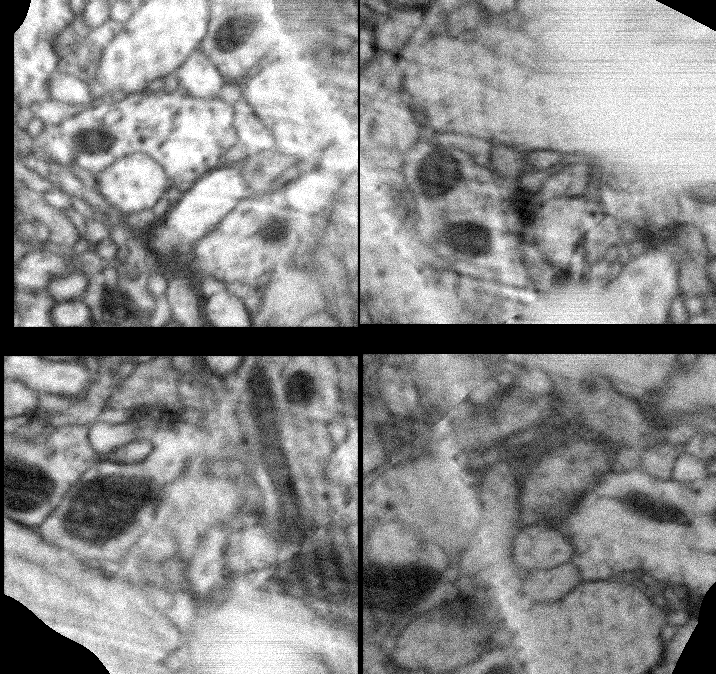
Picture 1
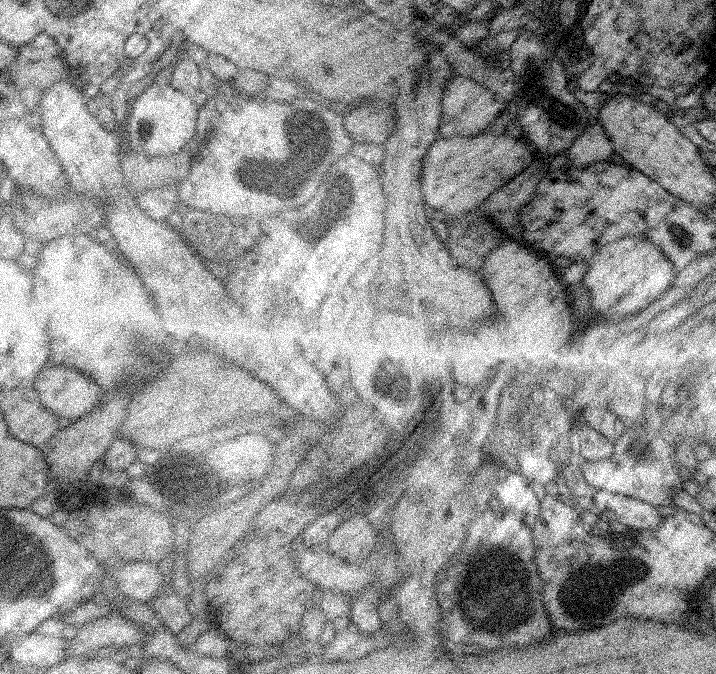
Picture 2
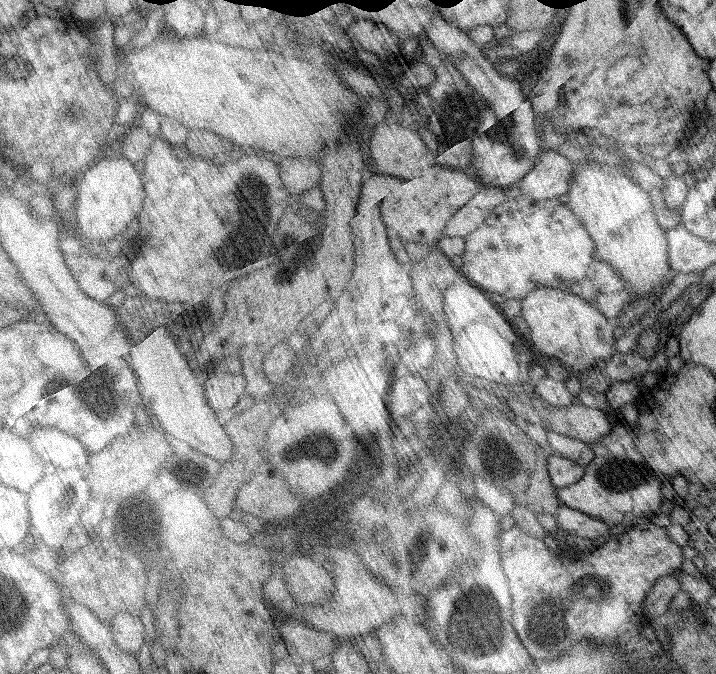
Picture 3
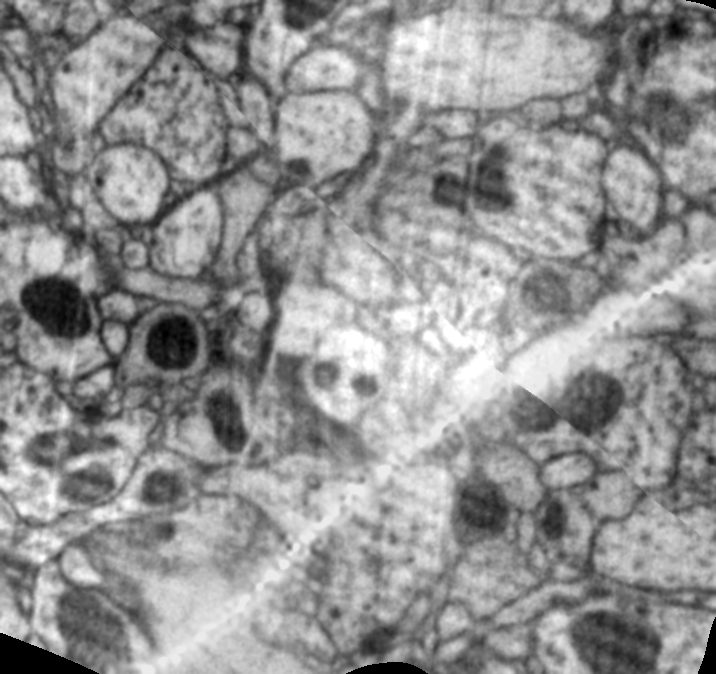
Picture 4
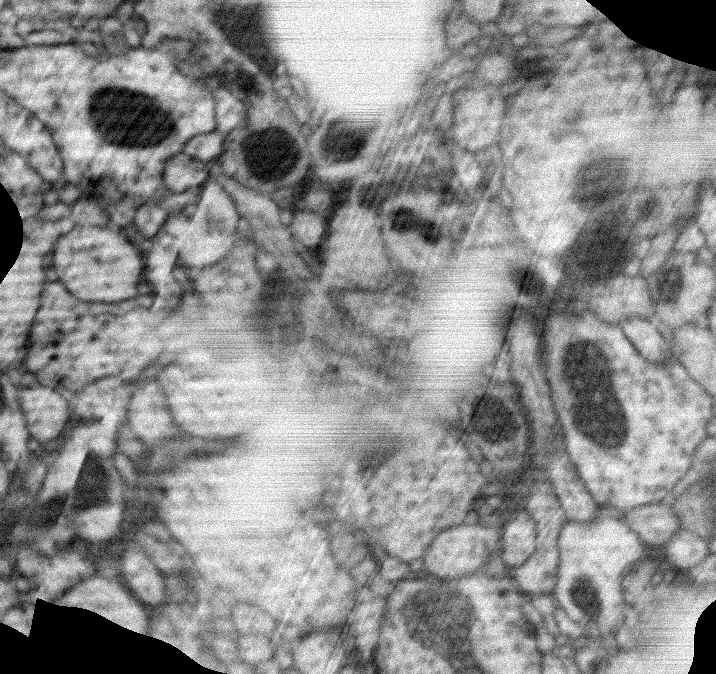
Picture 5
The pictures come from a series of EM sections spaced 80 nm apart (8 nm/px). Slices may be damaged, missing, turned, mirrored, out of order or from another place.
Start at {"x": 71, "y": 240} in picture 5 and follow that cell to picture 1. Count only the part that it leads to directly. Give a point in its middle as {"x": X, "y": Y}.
{"x": 132, "y": 182}

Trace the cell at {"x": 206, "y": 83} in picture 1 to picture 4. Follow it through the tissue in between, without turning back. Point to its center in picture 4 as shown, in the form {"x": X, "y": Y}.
{"x": 217, "y": 51}

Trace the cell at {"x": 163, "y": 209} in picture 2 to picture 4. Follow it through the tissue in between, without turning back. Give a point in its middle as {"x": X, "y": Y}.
{"x": 632, "y": 263}

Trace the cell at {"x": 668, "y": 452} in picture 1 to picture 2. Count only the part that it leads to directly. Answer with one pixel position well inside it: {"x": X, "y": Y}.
{"x": 4, "y": 241}

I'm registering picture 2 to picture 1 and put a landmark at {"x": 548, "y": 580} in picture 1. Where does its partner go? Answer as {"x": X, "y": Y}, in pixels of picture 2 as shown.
{"x": 34, "y": 417}

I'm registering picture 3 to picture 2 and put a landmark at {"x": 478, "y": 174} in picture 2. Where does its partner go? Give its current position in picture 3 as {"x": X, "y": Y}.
{"x": 430, "y": 199}

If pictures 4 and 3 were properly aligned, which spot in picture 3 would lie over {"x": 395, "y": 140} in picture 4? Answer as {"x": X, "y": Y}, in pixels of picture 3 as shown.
{"x": 339, "y": 207}

